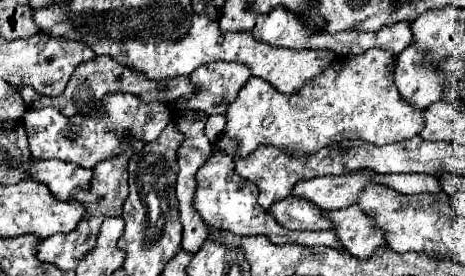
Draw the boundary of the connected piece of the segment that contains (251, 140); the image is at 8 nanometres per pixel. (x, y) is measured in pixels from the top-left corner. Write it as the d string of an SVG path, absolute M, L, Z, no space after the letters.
M369 49L363 55L351 55L345 61L333 63L327 71L323 71L319 77L315 77L309 85L305 85L295 95L283 95L271 83L259 77L251 77L225 113L227 125L225 125L223 135L237 141L239 157L251 155L259 145L273 145L273 147L283 149L287 155L309 157L317 153L319 149L333 143L341 143L345 139L363 139L373 145L387 145L387 143L411 139L419 135L419 131L425 125L423 111L411 107L407 101L401 99L393 83L393 77L389 73L391 57L393 55L383 49Z

